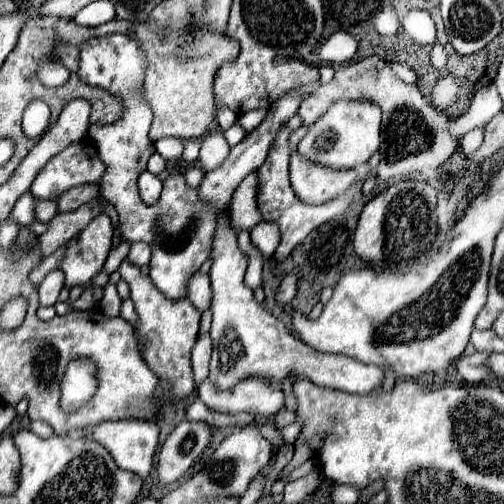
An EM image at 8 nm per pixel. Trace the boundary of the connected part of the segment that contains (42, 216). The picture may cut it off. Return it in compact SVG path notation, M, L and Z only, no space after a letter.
M55 200L51 202L37 202L35 204L35 220L37 222L49 222L57 214L57 204Z

